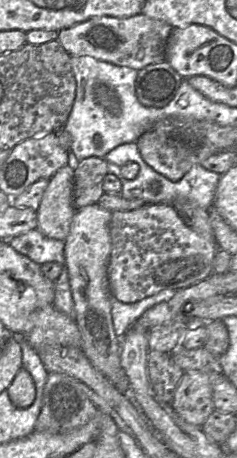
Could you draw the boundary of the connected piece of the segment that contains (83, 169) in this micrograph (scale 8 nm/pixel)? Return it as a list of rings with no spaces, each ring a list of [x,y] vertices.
[[[88,157],[74,170],[74,206],[76,209],[96,204],[104,194],[103,180],[108,173],[104,158]]]

